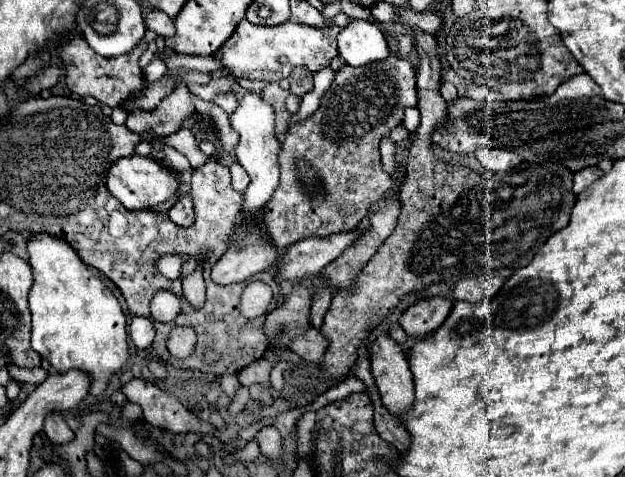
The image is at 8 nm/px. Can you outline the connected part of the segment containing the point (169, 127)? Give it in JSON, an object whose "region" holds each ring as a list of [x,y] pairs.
{"region":[[[179,83],[173,93],[165,95],[165,99],[153,111],[131,111],[127,117],[127,127],[131,131],[151,131],[157,135],[171,135],[181,129],[183,121],[195,113],[195,107],[189,97],[187,85]]]}

